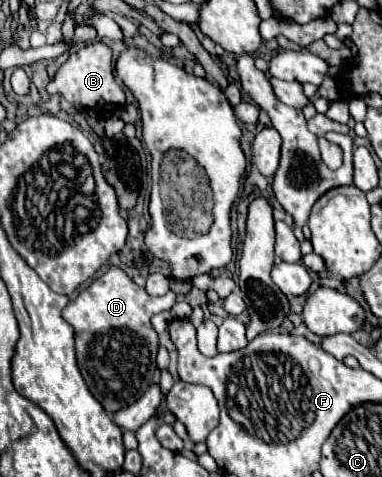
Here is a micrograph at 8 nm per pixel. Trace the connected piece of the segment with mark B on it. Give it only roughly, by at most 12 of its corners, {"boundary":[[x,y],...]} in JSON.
{"boundary":[[88,43],[58,69],[50,93],[72,105],[124,105],[112,49]]}

